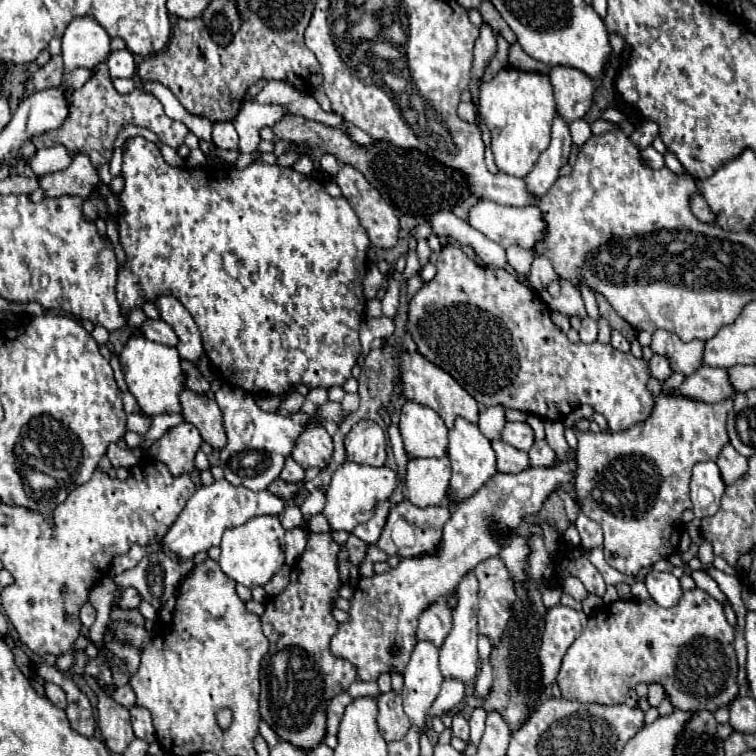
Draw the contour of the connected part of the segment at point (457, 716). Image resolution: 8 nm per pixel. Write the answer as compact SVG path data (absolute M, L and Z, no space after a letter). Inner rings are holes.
M453 709L447 711L447 713L451 715L451 731L453 731L453 737L459 737L459 739L469 741L469 725L467 725L467 719L461 713L455 713Z

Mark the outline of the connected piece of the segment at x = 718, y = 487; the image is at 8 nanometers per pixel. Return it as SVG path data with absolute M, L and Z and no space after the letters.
M703 461L693 467L691 477L691 503L697 519L717 513L725 483L721 481L719 467L713 461Z

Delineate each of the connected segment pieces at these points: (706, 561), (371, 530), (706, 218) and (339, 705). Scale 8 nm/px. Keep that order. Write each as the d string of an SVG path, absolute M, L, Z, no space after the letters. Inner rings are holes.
M703 539L703 543L701 543L701 547L699 547L699 553L697 553L697 557L701 559L701 563L703 563L703 567L707 567L707 565L711 565L713 563L713 549L711 549L711 543L707 541L707 539Z
M383 501L383 503L379 503L377 505L377 511L375 511L375 515L367 521L367 523L363 523L363 525L357 525L355 529L353 529L353 535L355 537L359 537L361 541L365 541L365 543L375 543L377 539L379 539L379 535L381 535L381 531L383 531L383 527L385 527L385 521L387 521L387 515L389 515L389 501Z
M693 195L691 197L691 211L703 223L713 223L715 221L715 213L709 209L707 201L701 195Z
M339 693L331 699L329 707L327 707L327 733L329 735L335 735L337 729L339 729L339 721L343 717L343 711L345 707L349 705L349 701L353 701L347 693Z

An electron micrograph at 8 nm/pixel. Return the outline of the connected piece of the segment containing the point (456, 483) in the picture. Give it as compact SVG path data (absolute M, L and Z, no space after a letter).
M457 417L455 419L455 427L449 431L449 459L451 459L451 481L449 481L449 495L447 495L447 503L449 507L471 497L489 477L493 477L497 473L495 469L495 453L491 449L489 439L477 429L477 425Z

